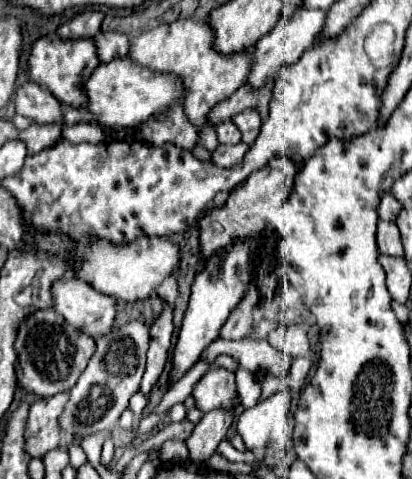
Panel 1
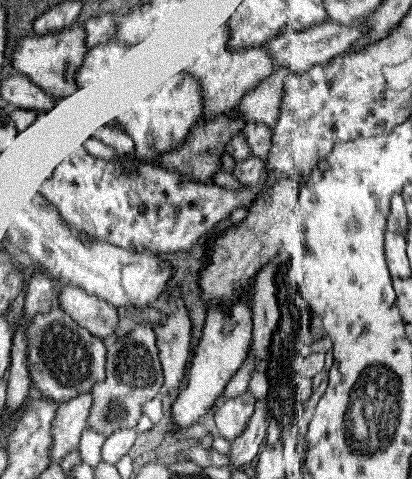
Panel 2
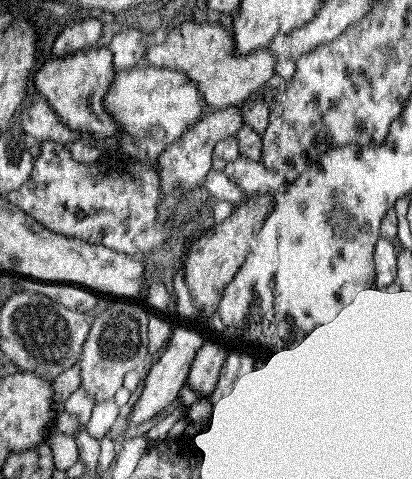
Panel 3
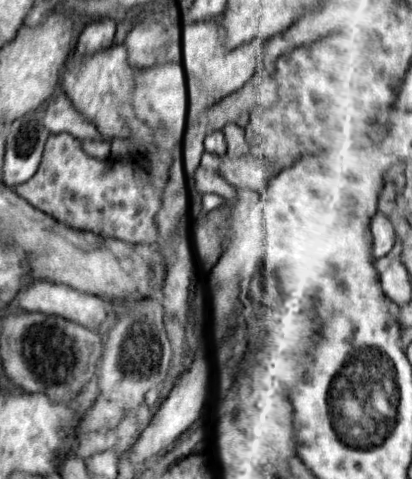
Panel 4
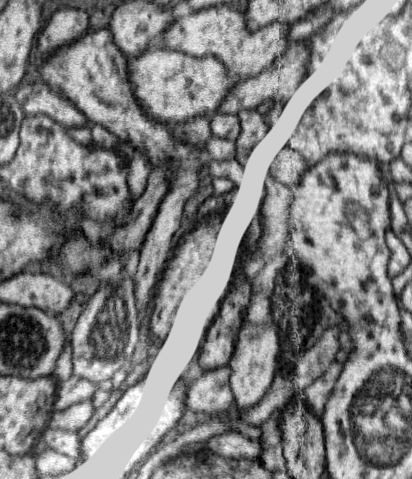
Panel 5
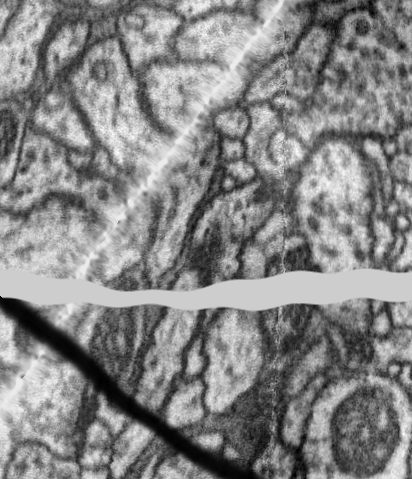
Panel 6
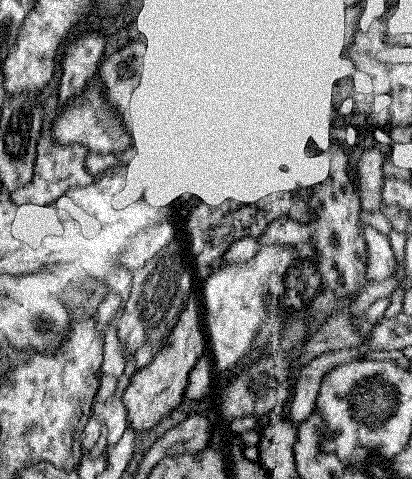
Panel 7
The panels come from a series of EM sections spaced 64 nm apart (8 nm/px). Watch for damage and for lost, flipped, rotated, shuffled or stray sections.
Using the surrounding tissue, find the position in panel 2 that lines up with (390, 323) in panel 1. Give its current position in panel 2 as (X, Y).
(397, 338)

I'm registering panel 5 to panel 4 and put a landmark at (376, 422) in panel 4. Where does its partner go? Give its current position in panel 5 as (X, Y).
(394, 438)

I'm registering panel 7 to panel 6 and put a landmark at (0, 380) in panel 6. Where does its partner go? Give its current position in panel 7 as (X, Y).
(8, 366)

